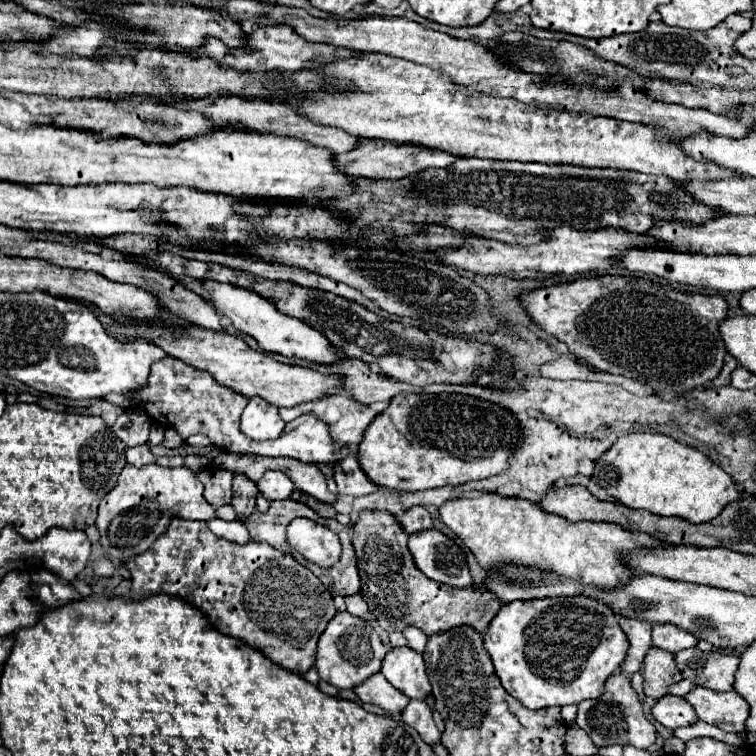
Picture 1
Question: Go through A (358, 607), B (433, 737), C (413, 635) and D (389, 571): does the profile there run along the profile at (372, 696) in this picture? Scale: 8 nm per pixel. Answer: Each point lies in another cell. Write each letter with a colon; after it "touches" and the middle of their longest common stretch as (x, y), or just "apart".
A: apart
B: touches (405, 707)
C: apart
D: apart

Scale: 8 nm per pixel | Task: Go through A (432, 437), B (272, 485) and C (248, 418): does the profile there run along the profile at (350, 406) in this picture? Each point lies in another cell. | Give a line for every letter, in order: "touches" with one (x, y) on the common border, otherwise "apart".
A: touches (366, 429)
B: apart
C: touches (280, 416)

